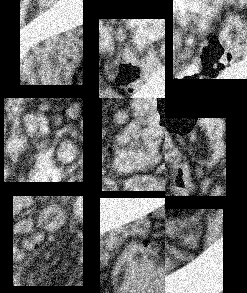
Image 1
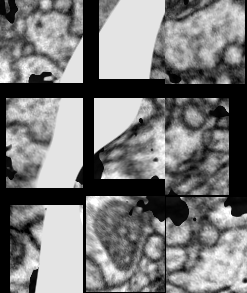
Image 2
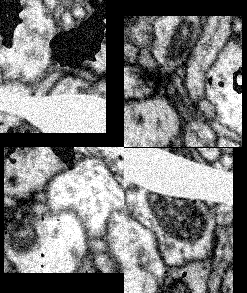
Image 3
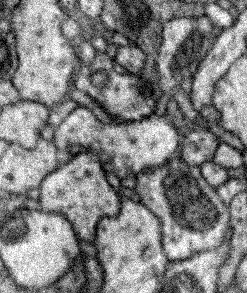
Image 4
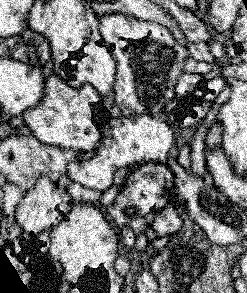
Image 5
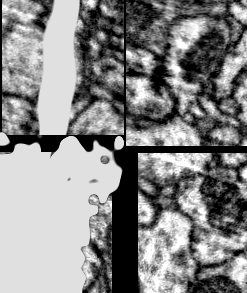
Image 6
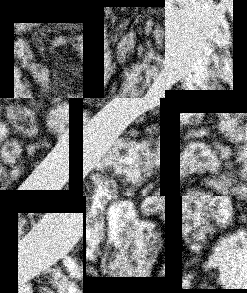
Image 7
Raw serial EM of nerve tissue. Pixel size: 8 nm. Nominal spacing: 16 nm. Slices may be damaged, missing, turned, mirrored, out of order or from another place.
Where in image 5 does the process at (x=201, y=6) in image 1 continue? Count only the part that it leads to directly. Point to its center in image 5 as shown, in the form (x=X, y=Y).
(x=127, y=140)

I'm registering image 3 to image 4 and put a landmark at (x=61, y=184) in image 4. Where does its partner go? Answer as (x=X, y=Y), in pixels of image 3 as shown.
(x=71, y=182)

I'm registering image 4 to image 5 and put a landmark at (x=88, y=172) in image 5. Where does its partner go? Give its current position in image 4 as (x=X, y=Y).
(x=73, y=130)

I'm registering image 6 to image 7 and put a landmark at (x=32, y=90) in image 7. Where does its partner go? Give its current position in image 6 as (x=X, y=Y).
(x=237, y=84)

